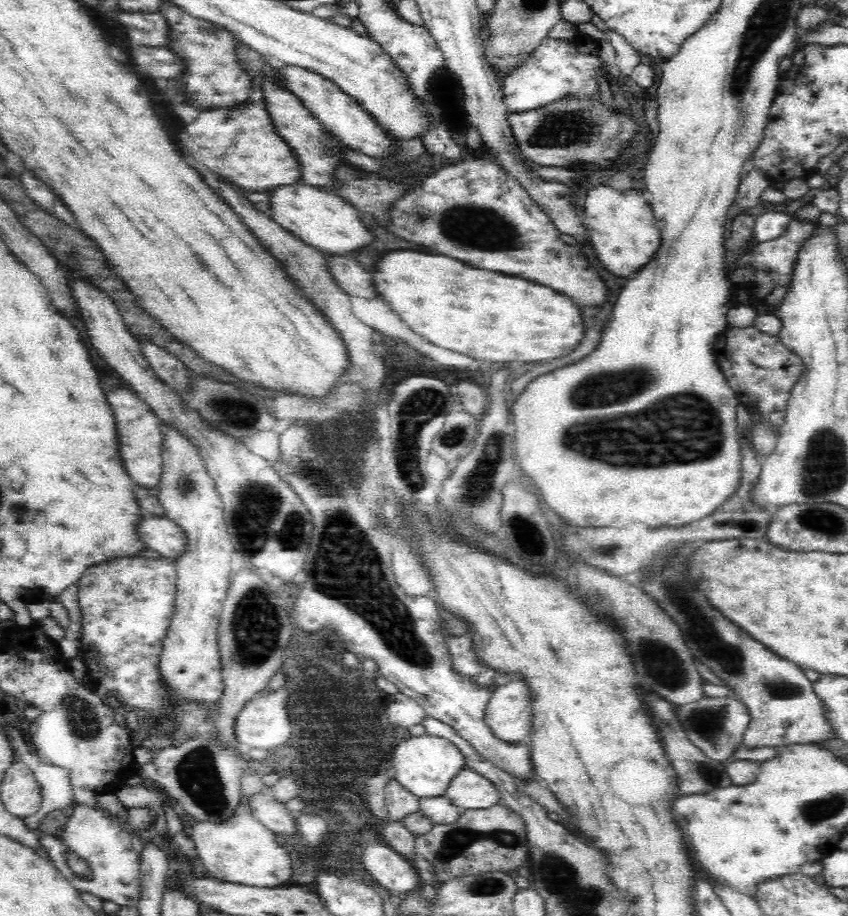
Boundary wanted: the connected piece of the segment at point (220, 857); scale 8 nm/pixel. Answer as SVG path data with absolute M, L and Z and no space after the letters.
M244 772L241 778L242 812L238 812L238 820L234 824L202 824L202 828L194 828L194 824L184 823L184 830L194 841L198 861L206 867L207 877L214 877L227 883L251 885L252 887L281 887L290 883L294 870L288 852L276 842L276 835L260 821L254 819L246 798L266 788L262 774Z

